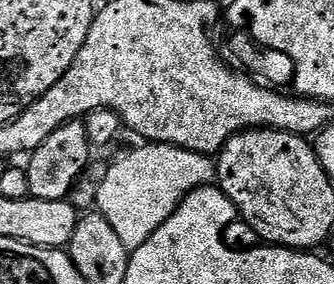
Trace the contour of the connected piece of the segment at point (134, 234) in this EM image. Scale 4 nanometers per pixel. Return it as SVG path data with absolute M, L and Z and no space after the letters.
M157 142L145 146L112 165L98 188L97 211L120 234L120 242L131 250L141 246L174 213L182 199L195 188L203 187L212 176L211 161L209 164L201 152Z

